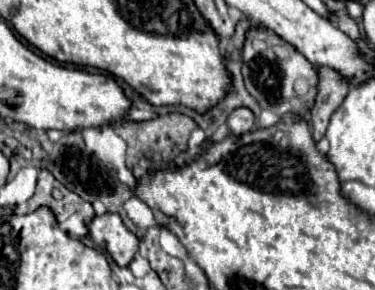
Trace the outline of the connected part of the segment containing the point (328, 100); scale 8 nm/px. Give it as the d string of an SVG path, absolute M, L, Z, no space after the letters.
M318 68L320 74L320 82L318 82L318 96L316 96L316 104L310 110L312 114L312 136L318 142L330 122L332 112L336 112L336 108L344 102L350 84L334 70L330 68Z

